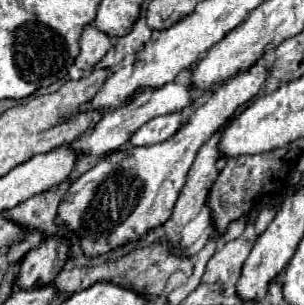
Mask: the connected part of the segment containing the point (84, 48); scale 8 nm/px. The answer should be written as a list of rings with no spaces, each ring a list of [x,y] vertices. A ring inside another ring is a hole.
[[[88,24],[82,32],[82,38],[80,38],[80,54],[76,58],[76,66],[84,72],[90,72],[104,56],[106,52],[110,50],[112,42],[110,38],[100,32],[94,24]]]

